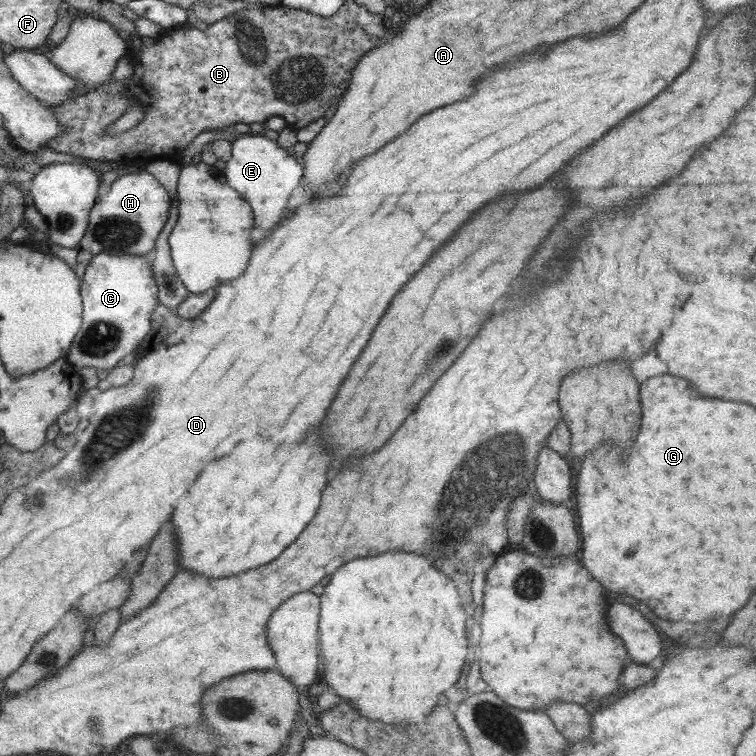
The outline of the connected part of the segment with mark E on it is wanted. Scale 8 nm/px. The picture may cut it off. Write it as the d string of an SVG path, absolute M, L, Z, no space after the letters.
M254 132L248 136L240 134L232 142L232 154L223 173L229 186L252 206L254 226L268 232L281 222L282 210L286 208L293 190L297 189L304 178L303 165L291 151L264 135L254 135Z

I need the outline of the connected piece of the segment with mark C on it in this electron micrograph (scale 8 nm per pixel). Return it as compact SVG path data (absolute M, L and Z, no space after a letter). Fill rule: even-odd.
M109 252L96 254L91 258L85 273L81 276L80 294L83 304L82 323L66 354L67 360L77 371L82 368L96 370L114 368L121 364L125 356L138 348L140 341L151 331L150 316L158 303L158 288L156 288L156 280L152 272L151 257L138 256L138 254L110 254Z

